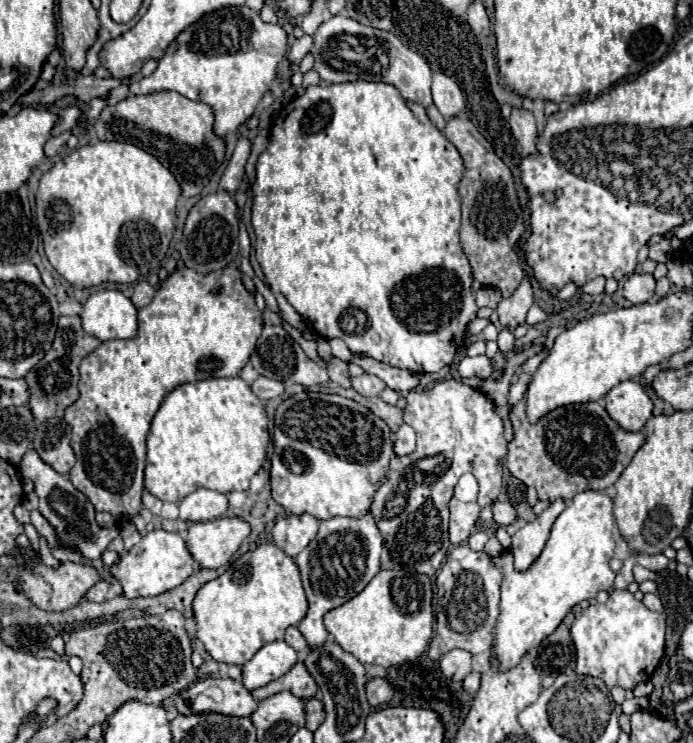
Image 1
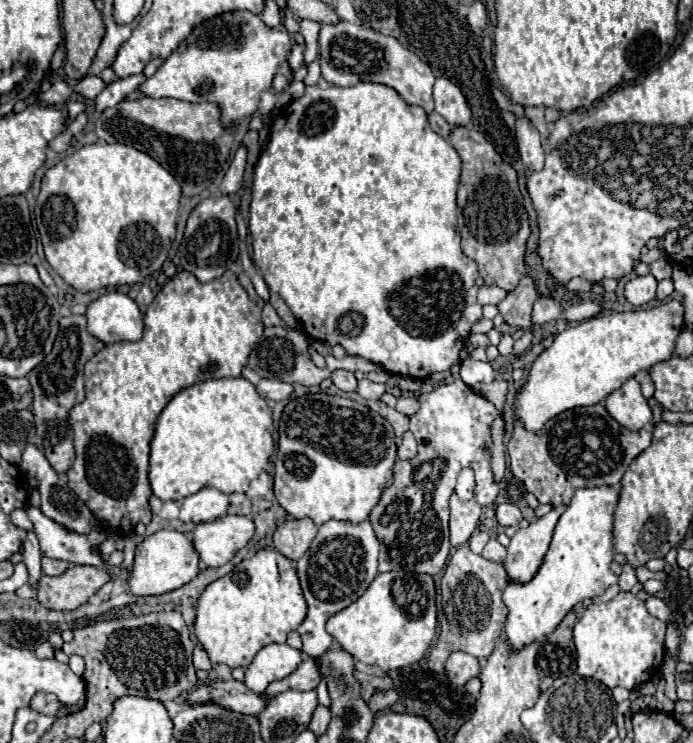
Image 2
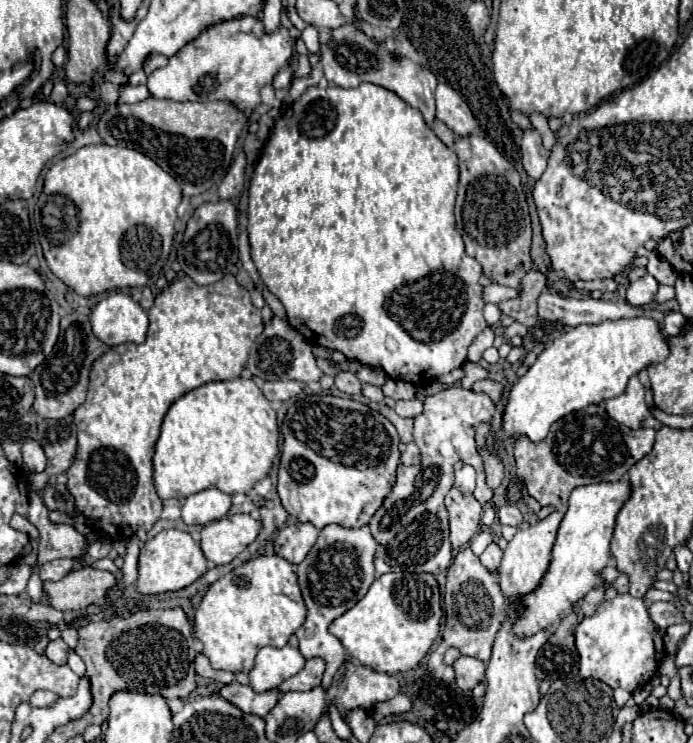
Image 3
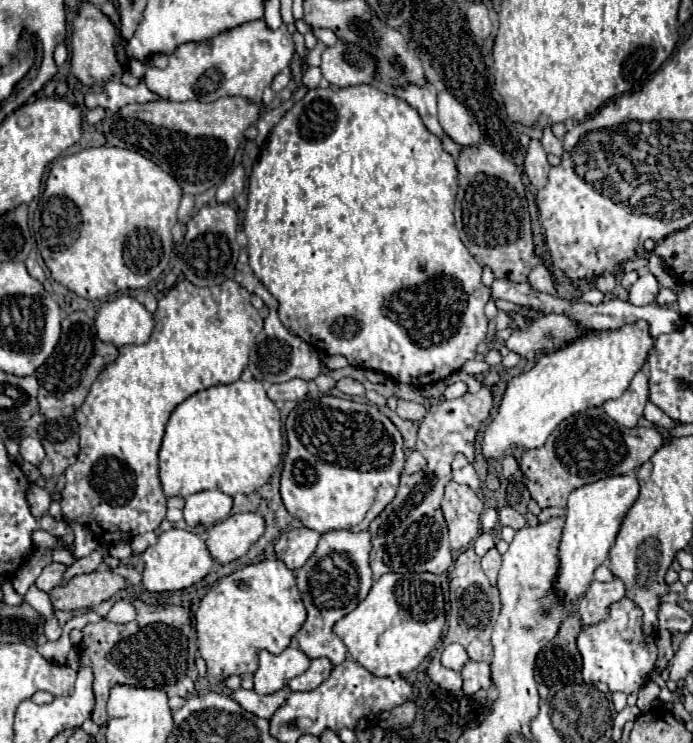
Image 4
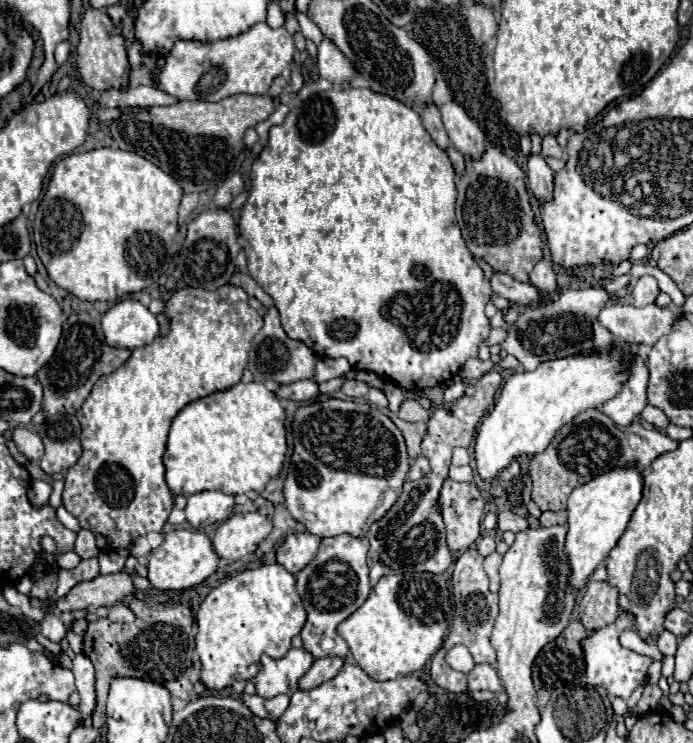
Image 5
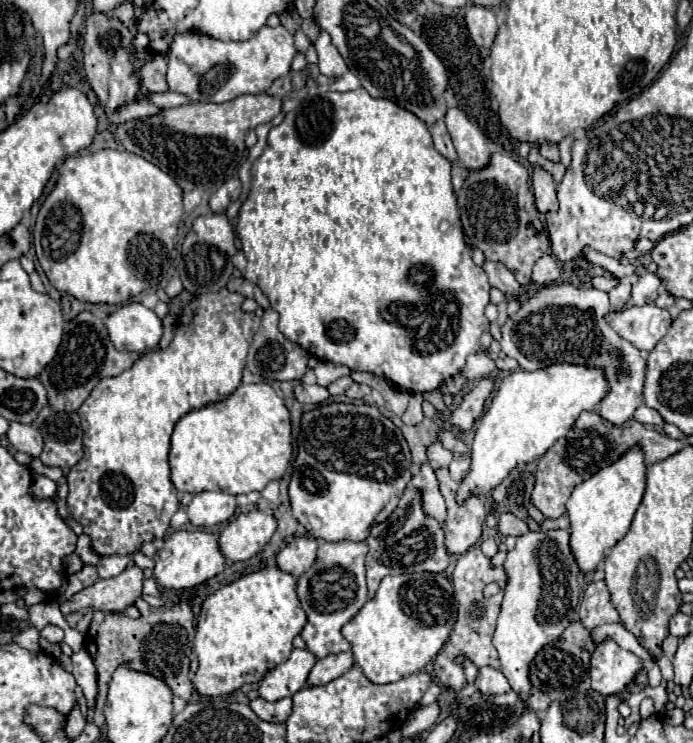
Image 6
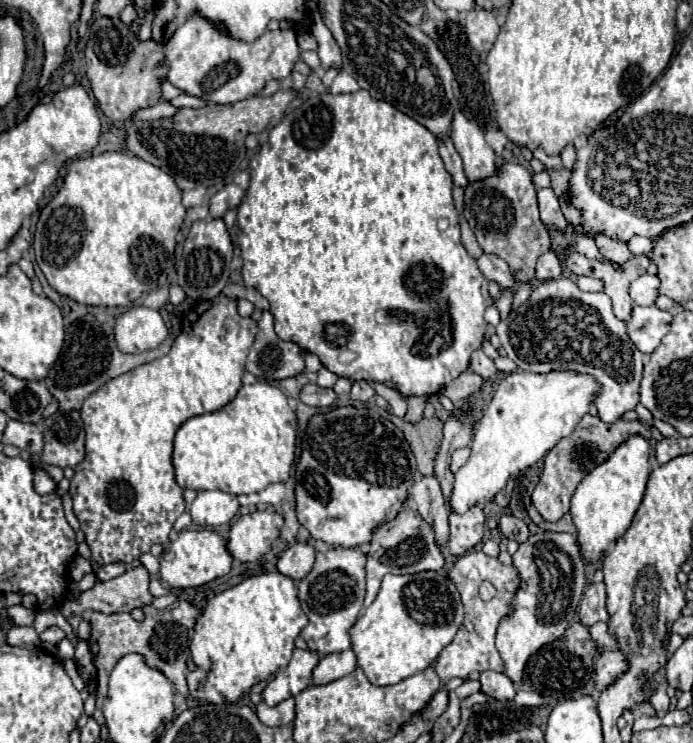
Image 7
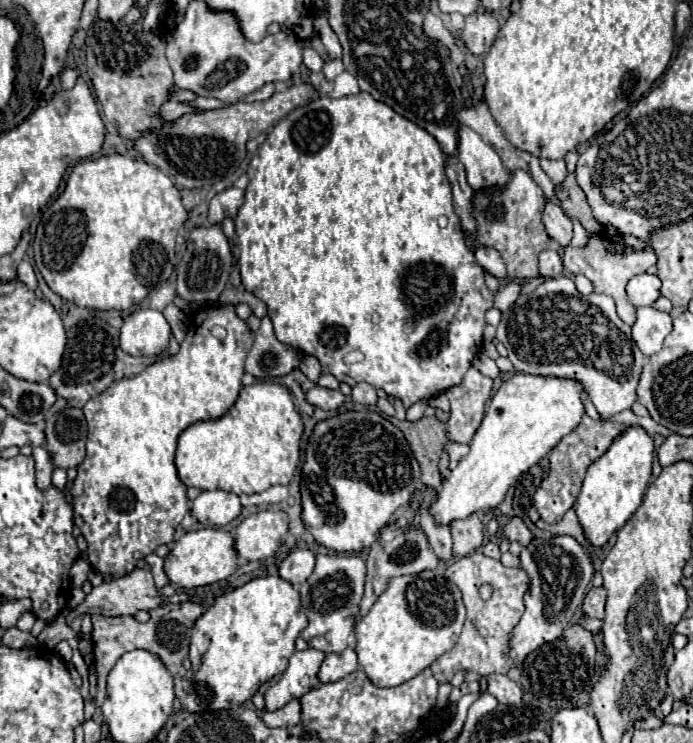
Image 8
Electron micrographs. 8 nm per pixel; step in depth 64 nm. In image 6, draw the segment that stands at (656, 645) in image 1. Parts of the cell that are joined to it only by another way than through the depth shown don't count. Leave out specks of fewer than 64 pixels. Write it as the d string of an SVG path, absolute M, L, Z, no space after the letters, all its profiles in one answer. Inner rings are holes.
M610 638L598 642L590 654L590 682L592 688L604 696L624 694L642 668L642 658L620 648Z

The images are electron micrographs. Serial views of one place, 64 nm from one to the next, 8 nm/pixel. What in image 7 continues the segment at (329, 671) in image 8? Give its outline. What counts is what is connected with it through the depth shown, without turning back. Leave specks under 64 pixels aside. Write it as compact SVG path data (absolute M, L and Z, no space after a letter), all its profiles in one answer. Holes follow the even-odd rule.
M352 650L328 654L328 656L322 656L318 666L314 668L312 682L314 684L328 684L328 682L334 682L342 676L348 676L350 672L354 672L354 668L356 668L356 656Z

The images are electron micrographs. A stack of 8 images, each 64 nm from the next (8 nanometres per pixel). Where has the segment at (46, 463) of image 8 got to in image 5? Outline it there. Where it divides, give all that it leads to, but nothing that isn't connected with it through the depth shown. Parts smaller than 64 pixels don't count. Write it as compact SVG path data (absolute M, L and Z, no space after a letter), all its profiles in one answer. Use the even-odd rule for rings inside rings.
M36 480L36 482L32 482L32 488L28 488L28 498L30 498L34 508L42 508L44 504L48 504L50 492L52 492L50 484Z

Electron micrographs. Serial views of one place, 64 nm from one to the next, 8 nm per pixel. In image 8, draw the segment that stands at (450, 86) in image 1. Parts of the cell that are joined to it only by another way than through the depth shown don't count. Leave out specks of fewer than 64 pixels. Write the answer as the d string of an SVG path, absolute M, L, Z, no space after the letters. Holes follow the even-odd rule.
M460 124L458 128L458 158L464 164L468 184L474 190L486 186L504 186L510 178L494 148L488 146L466 124Z

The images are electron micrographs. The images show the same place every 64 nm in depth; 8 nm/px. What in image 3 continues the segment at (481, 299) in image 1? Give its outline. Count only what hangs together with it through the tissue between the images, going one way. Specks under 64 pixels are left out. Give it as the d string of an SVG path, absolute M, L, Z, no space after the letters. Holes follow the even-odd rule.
M490 284L490 286L484 286L482 300L484 300L484 302L498 304L498 302L502 302L502 300L514 298L518 292L520 292L520 288L508 288L508 286L500 286L500 284Z

